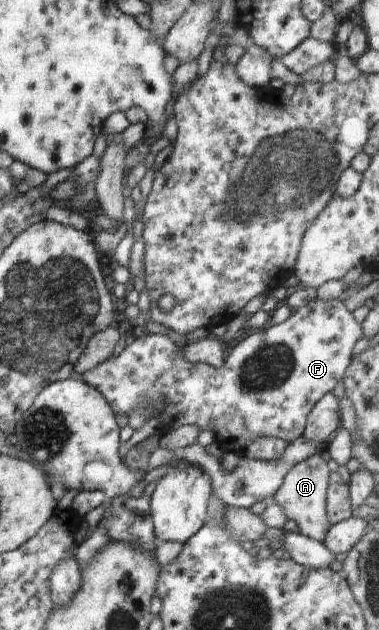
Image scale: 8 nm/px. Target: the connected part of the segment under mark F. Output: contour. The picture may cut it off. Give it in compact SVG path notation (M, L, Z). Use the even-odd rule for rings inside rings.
M315 298L294 309L284 322L271 322L263 330L248 335L232 349L222 367L215 368L204 362L190 363L182 357L179 343L166 335L148 332L146 337L127 345L118 357L110 356L81 373L79 378L97 389L115 414L129 415L138 403L150 399L152 404L148 409L153 412L151 416L160 421L161 434L186 424L197 425L201 431L211 429L223 451L243 455L244 447L259 437L272 436L290 443L302 436L310 410L343 379L353 357L352 348L362 337L361 324L354 320L343 302Z

